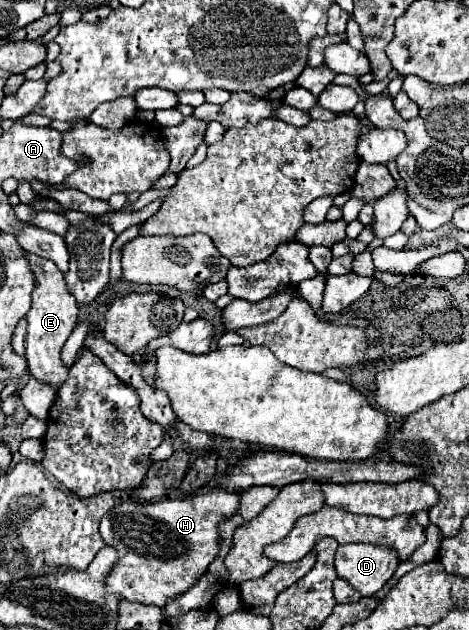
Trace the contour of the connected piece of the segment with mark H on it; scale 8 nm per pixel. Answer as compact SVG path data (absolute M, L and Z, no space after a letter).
M214 488L210 492L200 492L188 498L160 498L156 502L136 502L128 500L116 504L102 520L100 520L100 534L108 546L114 546L118 552L118 564L112 568L110 576L106 578L108 592L120 594L130 602L140 604L154 604L164 608L168 600L178 598L180 594L188 592L198 578L208 570L210 562L220 552L220 538L218 526L226 518L232 518L240 508L240 492L228 492L222 488Z

